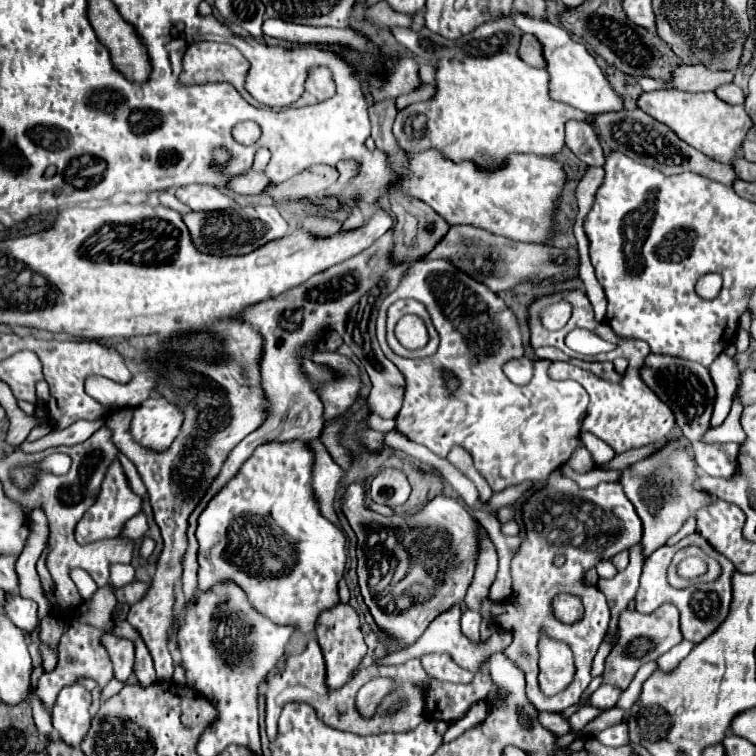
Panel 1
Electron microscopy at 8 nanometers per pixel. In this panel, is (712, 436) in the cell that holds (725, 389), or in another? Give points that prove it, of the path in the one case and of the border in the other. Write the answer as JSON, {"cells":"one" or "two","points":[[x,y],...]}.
{"cells":"two","points":[[709,428],[719,427],[720,425],[722,425],[722,423],[724,423],[726,417],[728,417],[729,415],[732,406],[734,393],[738,388]]}

